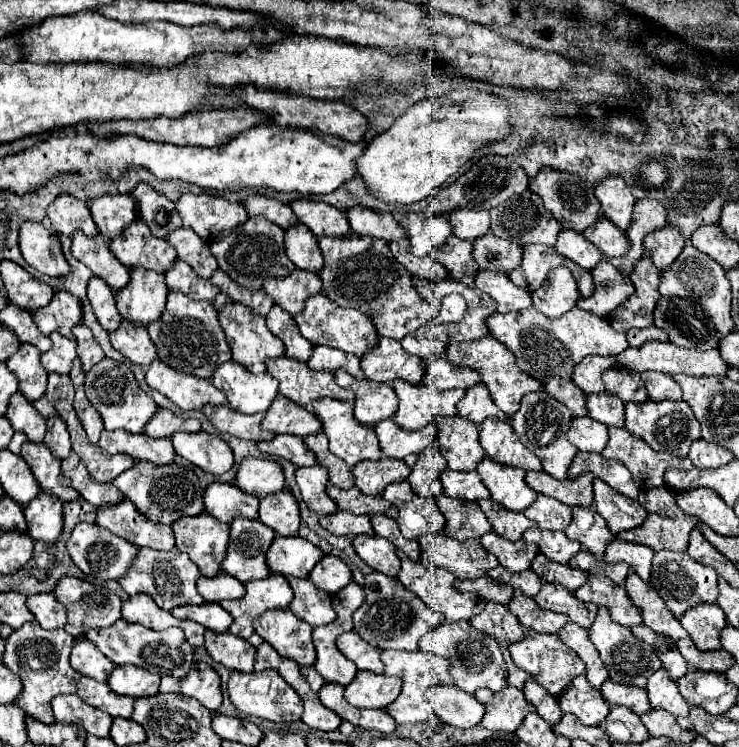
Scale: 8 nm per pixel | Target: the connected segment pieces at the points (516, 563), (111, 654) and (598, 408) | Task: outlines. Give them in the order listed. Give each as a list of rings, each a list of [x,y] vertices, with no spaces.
[[[486,533],[480,539],[480,543],[486,551],[490,551],[492,555],[498,557],[502,567],[506,567],[512,573],[528,571],[532,559],[538,555],[538,545],[528,543],[524,539],[510,541],[510,539],[496,535],[496,533]]]
[[[118,619],[116,623],[112,623],[110,627],[104,627],[104,629],[88,629],[84,633],[84,637],[90,643],[94,643],[114,665],[134,665],[134,667],[142,667],[150,673],[170,675],[176,679],[186,677],[186,673],[190,671],[190,665],[192,665],[192,657],[194,657],[192,647],[184,639],[184,631],[178,627],[170,627],[164,631],[150,631],[142,625],[134,625],[124,619]]]
[[[610,393],[594,395],[586,399],[588,415],[606,427],[624,427],[624,403]]]

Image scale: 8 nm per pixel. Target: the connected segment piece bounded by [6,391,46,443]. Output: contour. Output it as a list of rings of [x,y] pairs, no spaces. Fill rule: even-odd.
[[[16,391],[14,397],[10,399],[6,417],[16,431],[20,431],[28,437],[28,441],[40,443],[44,439],[46,419],[32,407],[30,401],[26,401],[26,397],[22,397],[20,391]]]

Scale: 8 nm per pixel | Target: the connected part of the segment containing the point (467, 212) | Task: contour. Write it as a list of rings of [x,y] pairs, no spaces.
[[[458,209],[450,213],[450,225],[454,235],[474,241],[490,231],[490,215],[488,211],[474,211],[474,209]]]

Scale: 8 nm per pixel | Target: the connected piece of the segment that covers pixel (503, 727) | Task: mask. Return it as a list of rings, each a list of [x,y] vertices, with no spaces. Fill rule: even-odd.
[[[510,685],[498,693],[478,689],[474,697],[486,707],[484,727],[490,731],[516,731],[522,725],[524,717],[536,711],[534,705],[526,701],[524,693]]]

